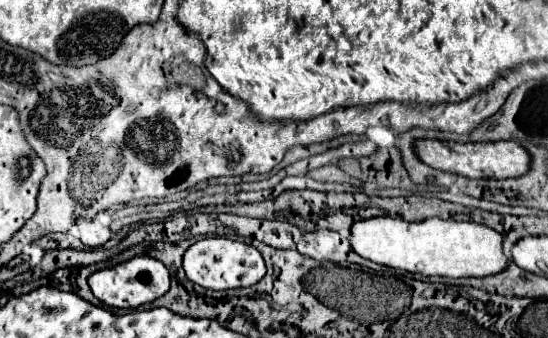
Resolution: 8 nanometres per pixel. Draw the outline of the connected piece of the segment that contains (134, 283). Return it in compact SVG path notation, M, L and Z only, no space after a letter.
M142 254L142 256L136 256L136 258L128 260L128 262L124 262L124 264L94 272L88 278L88 284L90 284L92 292L94 292L94 296L102 304L106 304L110 308L132 310L132 308L154 302L156 298L164 296L170 290L170 272L160 260L154 260L154 258L146 256L146 254Z

